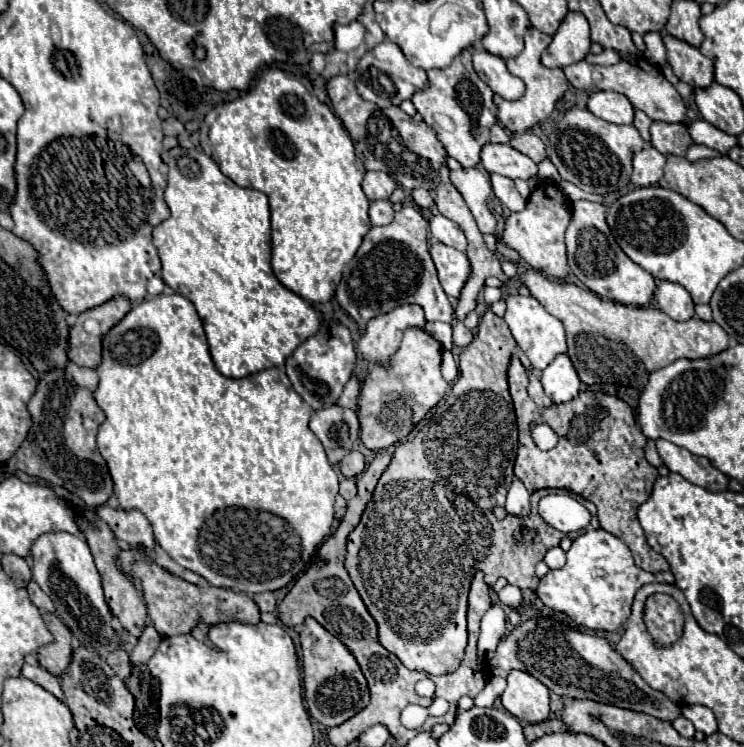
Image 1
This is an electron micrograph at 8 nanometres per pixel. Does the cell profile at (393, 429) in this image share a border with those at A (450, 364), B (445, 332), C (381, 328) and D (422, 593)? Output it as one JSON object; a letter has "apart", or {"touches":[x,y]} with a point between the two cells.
{"A":{"touches":[440,369]},"B":{"touches":[434,337]},"C":{"touches":[398,347]},"D":{"touches":[444,396]}}

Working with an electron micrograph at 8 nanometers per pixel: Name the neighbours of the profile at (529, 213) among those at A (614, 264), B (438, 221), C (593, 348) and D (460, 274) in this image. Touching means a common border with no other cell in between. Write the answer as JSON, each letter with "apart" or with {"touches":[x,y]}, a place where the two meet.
{"A":{"touches":[565,242]},"B":"apart","C":{"touches":[546,275]},"D":"apart"}

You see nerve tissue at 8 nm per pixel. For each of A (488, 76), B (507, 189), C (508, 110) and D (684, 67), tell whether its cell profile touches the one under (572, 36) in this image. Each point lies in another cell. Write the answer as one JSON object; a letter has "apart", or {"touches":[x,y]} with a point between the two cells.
{"A":"apart","B":"apart","C":{"touches":[541,56]},"D":"apart"}

